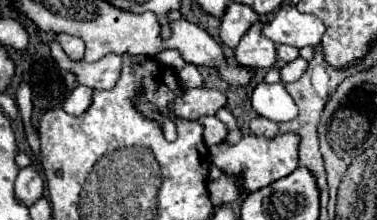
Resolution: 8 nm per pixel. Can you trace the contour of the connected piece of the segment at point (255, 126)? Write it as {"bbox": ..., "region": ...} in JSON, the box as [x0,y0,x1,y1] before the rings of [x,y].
{"bbox":[251,116,279,138],"region":[[[257,116],[251,120],[251,132],[265,136],[265,138],[275,138],[279,134],[279,126],[275,122],[263,118],[263,116]]]}

